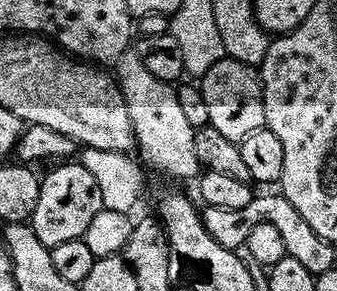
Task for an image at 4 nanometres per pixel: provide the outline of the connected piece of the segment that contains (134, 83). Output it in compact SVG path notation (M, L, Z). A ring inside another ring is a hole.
M130 48L117 59L115 63L115 81L121 88L121 95L127 104L127 112L133 121L133 132L139 146L145 149L145 154L162 170L165 174L170 174L173 178L196 179L199 174L197 157L195 156L195 136L197 130L187 121L183 113L182 105L179 104L179 96L176 89L170 83L159 80L159 76L151 76L147 68L143 68L143 60L136 52Z

